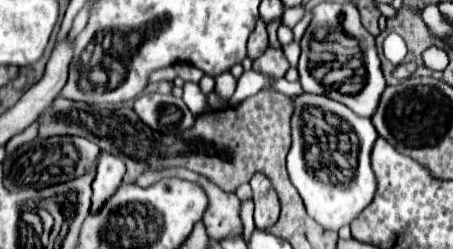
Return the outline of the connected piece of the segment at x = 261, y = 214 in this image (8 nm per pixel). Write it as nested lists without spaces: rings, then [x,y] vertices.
[[[254,174],[250,180],[250,186],[254,190],[254,220],[256,220],[256,228],[264,230],[268,226],[272,226],[278,220],[280,214],[280,202],[276,196],[274,186],[270,184],[270,180],[264,174]]]

